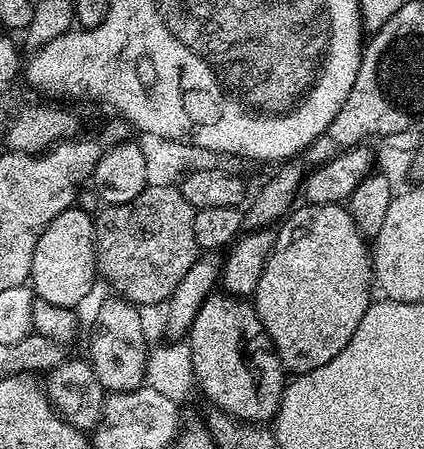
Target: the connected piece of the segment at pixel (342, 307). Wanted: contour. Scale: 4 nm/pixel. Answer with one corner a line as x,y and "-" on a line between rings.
307,203
296,206
278,224
271,256
261,273
261,281
257,281
253,306
271,338
279,362
288,372
304,375
307,371
321,369
325,361
333,361
333,357
349,345
353,333
357,333
357,325
361,325
361,317
365,317
372,305
371,291
373,295
373,255
368,240
346,206
343,203

